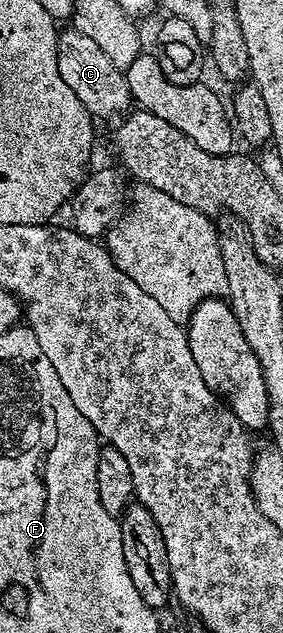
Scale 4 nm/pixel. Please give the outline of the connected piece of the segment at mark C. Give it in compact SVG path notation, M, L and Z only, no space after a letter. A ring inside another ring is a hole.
M67 27L67 30L59 33L57 71L64 83L73 90L73 95L81 99L81 103L91 113L92 118L118 118L132 108L133 98L127 86L124 70L118 69L105 56L105 51L101 51L101 47L93 43L93 39L81 35L81 31L73 27Z

